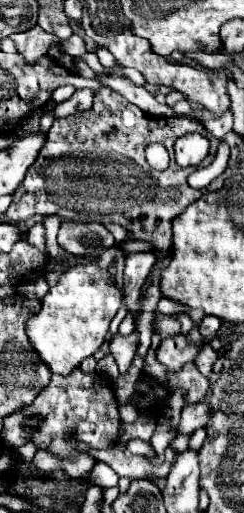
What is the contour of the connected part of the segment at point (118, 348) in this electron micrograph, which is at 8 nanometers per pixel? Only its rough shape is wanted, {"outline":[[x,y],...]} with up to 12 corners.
{"outline":[[138,333],[114,335],[110,351],[126,373],[138,347]]}

